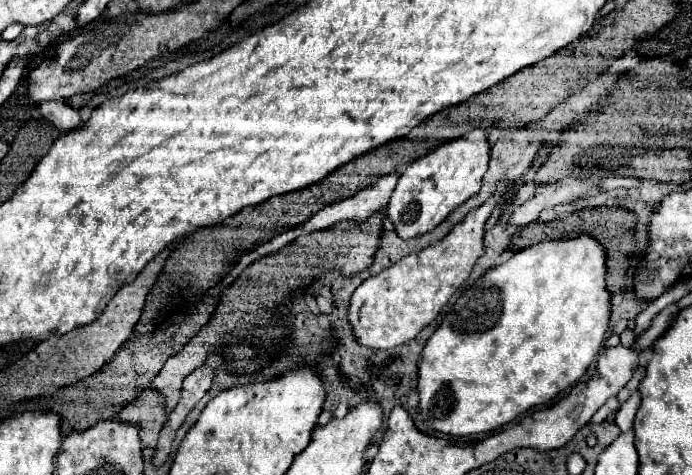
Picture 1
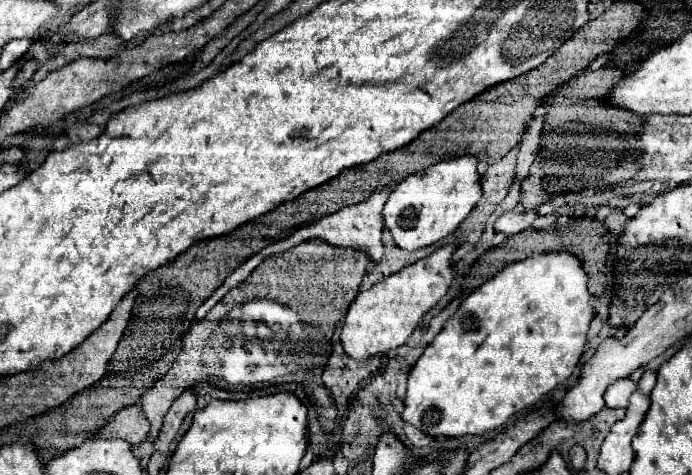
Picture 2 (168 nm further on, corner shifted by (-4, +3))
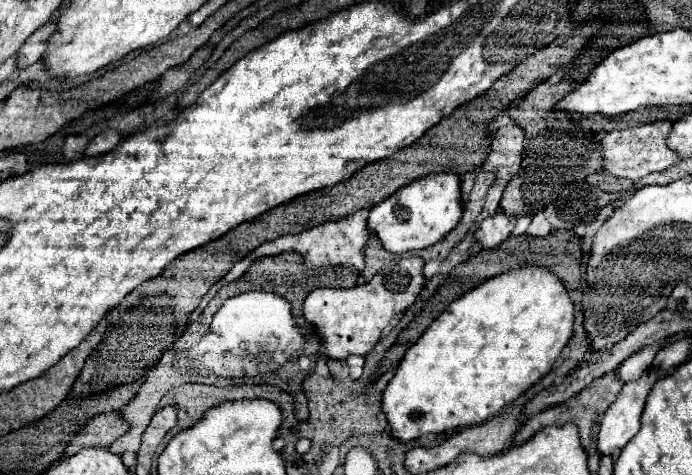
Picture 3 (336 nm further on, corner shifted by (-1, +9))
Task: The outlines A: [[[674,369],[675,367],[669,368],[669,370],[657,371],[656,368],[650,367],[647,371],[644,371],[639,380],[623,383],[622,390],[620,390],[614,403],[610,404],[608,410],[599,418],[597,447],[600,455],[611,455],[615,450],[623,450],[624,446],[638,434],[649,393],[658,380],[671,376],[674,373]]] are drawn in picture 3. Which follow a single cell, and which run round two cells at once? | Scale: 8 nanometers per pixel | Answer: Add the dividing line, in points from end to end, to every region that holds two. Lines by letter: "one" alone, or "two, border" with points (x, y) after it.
A: one

